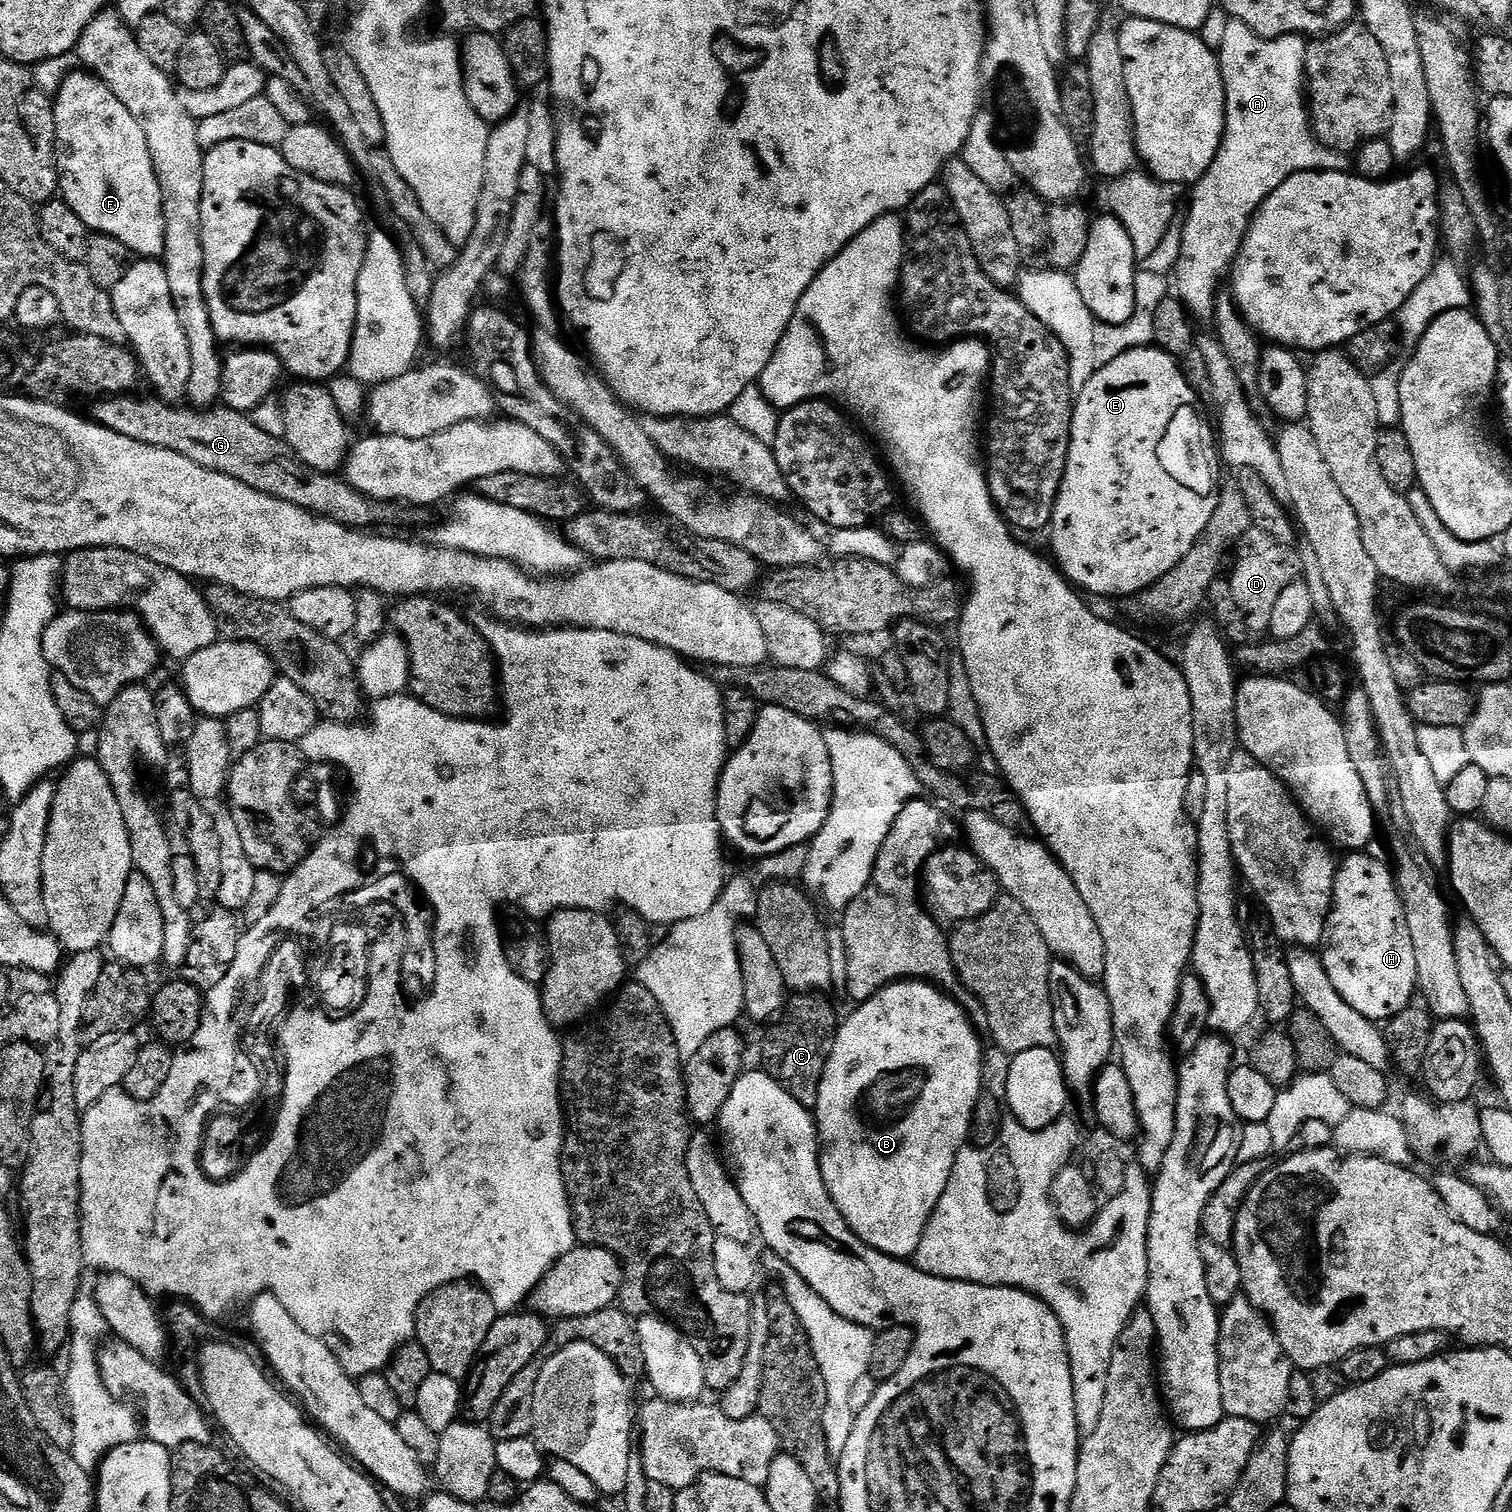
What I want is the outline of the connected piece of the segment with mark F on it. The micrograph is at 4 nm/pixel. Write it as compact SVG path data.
M77 70L62 82L62 90L54 97L56 123L56 165L60 171L59 195L86 222L93 233L101 232L118 238L128 251L140 258L160 258L166 242L166 222L162 210L162 190L146 146L146 134L138 126L138 118L118 102L114 90L87 70Z

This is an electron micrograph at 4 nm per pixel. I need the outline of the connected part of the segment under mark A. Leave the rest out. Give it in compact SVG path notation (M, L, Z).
M1231 19L1224 32L1219 33L1218 59L1226 90L1226 126L1218 154L1206 174L1191 189L1192 205L1184 220L1184 233L1180 236L1180 257L1176 260L1174 292L1189 317L1211 321L1216 315L1216 298L1220 279L1229 275L1236 256L1248 233L1250 218L1262 202L1286 178L1299 172L1343 172L1350 160L1339 148L1327 148L1316 139L1310 123L1310 108L1306 103L1305 37L1279 36L1273 40L1262 38L1241 20Z

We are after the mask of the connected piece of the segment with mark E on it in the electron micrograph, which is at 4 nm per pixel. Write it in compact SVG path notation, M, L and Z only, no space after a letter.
M1159 346L1134 348L1114 358L1109 364L1097 367L1084 388L1075 397L1068 465L1064 471L1064 481L1056 499L1050 525L1053 552L1051 555L1061 573L1077 589L1083 590L1085 593L1093 592L1096 596L1127 598L1150 587L1162 578L1162 574L1174 570L1174 566L1178 566L1178 562L1182 562L1182 558L1186 558L1186 554L1196 545L1196 540L1206 530L1206 526L1214 514L1218 483L1216 484L1216 476L1212 473L1212 464L1208 461L1207 454L1204 453L1204 443L1207 442L1208 436L1210 440L1210 424L1209 421L1208 424L1204 421L1204 416L1200 413L1199 406L1196 405L1196 392L1188 385L1188 380L1183 374L1185 375L1181 365L1173 360L1172 356L1163 348Z

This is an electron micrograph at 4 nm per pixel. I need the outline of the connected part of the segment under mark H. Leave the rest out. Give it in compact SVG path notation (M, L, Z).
M1360 850L1345 856L1348 857L1341 859L1336 869L1332 909L1328 912L1328 924L1324 928L1324 969L1330 982L1334 982L1334 990L1338 990L1344 1001L1358 1010L1358 1014L1373 1022L1387 1022L1405 1006L1413 1003L1418 992L1410 926L1406 926L1404 904L1400 900L1400 890L1396 886L1393 869L1389 865L1387 868L1383 859L1376 859Z

